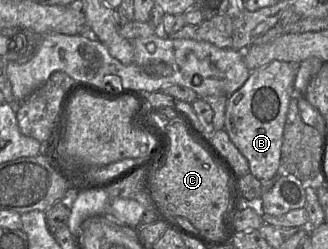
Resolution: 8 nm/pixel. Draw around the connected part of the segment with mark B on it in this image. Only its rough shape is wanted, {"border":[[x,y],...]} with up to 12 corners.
{"border":[[272,61],[227,100],[224,130],[263,183],[282,171],[298,65]]}

